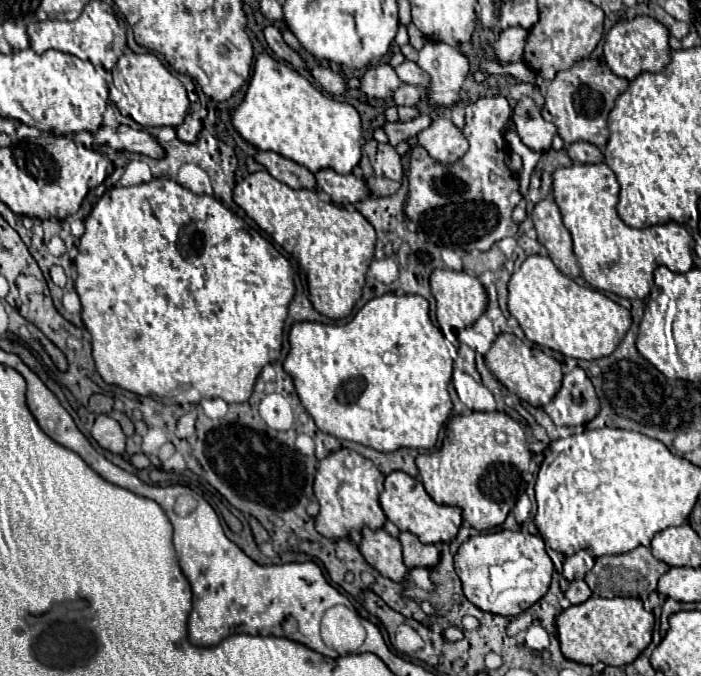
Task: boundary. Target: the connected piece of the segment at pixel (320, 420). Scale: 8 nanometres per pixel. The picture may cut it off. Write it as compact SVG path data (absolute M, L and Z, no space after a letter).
M391 292L377 296L345 324L297 322L289 332L289 344L291 348L283 368L293 378L301 404L321 432L371 446L377 452L435 446L439 430L453 408L447 382L451 380L458 349L445 338L439 327L433 326L429 318L429 302L423 296L397 296Z

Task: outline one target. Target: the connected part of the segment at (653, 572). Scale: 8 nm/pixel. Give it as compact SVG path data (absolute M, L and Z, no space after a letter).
M639 546L627 554L619 554L619 556L601 556L595 558L595 566L591 572L587 572L585 582L591 588L591 592L595 596L603 596L603 598L615 598L615 596L623 596L623 598L639 598L639 600L647 600L647 596L657 588L657 580L669 570L669 566L661 560L657 560L649 548Z

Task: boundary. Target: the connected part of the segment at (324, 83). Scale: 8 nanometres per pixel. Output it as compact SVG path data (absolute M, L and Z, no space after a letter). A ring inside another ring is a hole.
M315 66L315 68L311 68L311 76L317 86L321 86L325 92L329 92L333 96L339 96L345 92L345 78L335 74L331 68Z

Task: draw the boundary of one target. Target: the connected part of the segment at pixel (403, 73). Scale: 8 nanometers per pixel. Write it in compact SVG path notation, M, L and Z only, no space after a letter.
M405 60L401 66L395 68L395 72L405 84L413 84L413 86L427 86L429 84L429 76L411 60Z

